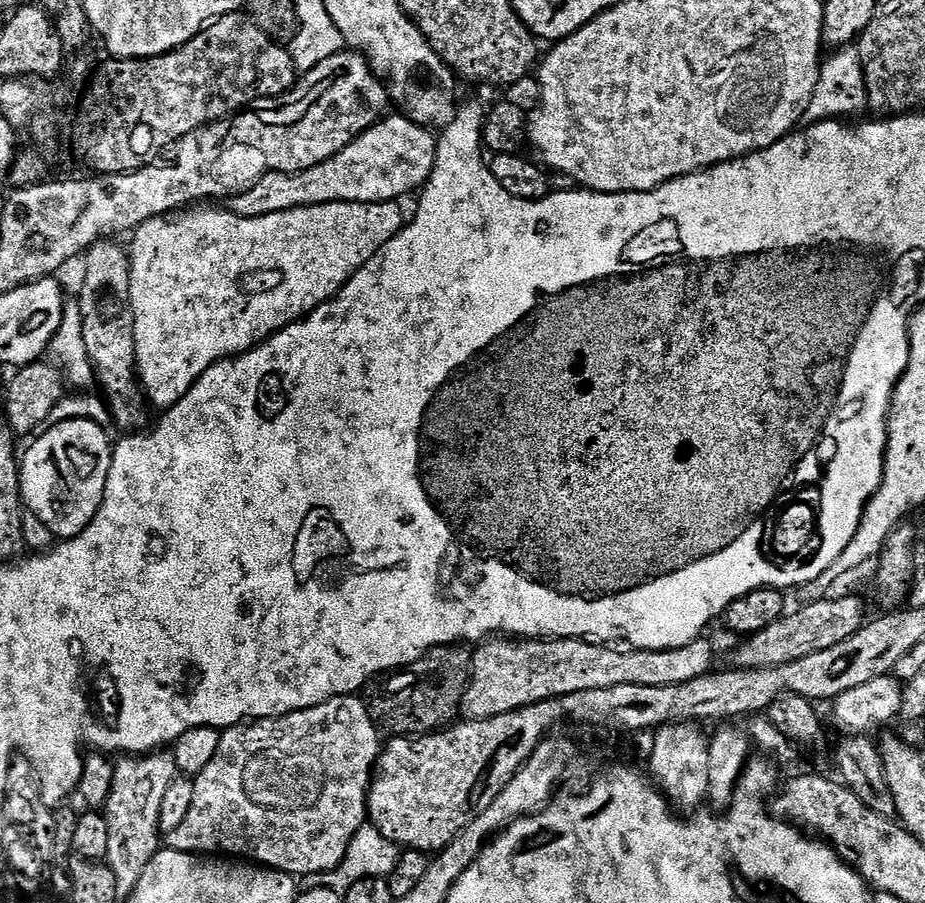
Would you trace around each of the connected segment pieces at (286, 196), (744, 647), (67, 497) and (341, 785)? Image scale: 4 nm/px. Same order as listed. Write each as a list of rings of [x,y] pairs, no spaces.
[[[403,114],[396,115],[366,129],[361,136],[359,133],[352,143],[326,162],[309,164],[299,170],[268,172],[257,184],[231,197],[226,204],[227,211],[242,218],[262,218],[266,214],[334,202],[396,202],[401,199],[399,196],[423,189],[434,170],[437,133]]]
[[[840,596],[837,600],[832,599],[825,598],[813,604],[797,607],[792,610],[796,612],[789,611],[781,616],[778,622],[766,626],[766,630],[758,630],[752,636],[741,639],[731,663],[738,668],[786,666],[786,662],[798,662],[798,658],[806,658],[806,654],[814,654],[818,650],[830,650],[830,646],[846,642],[846,638],[853,636],[866,623],[864,604],[856,596]]]
[[[68,420],[35,437],[20,460],[20,495],[26,508],[33,511],[56,538],[78,535],[98,514],[104,500],[106,478],[110,474],[113,445],[108,444],[106,428],[92,420]]]
[[[359,695],[335,696],[332,700],[322,702],[313,708],[291,712],[285,716],[276,716],[273,720],[258,720],[245,722],[237,727],[229,728],[220,737],[218,754],[195,777],[194,800],[189,813],[173,833],[166,836],[167,847],[179,852],[195,852],[197,854],[227,854],[232,858],[243,858],[248,862],[273,869],[277,872],[287,872],[289,876],[301,877],[319,872],[334,870],[343,862],[347,848],[354,838],[355,832],[366,824],[368,820],[368,790],[372,787],[372,777],[376,766],[376,759],[382,751],[381,729],[376,727],[372,716],[368,712],[367,703]]]

